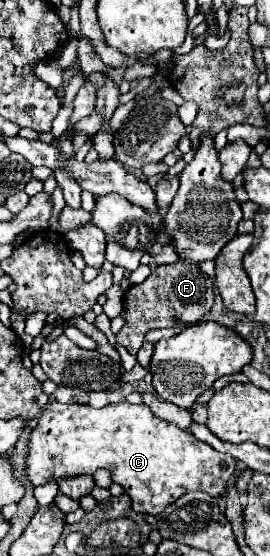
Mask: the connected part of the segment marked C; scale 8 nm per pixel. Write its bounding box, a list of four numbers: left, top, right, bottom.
[25,401,237,515]

